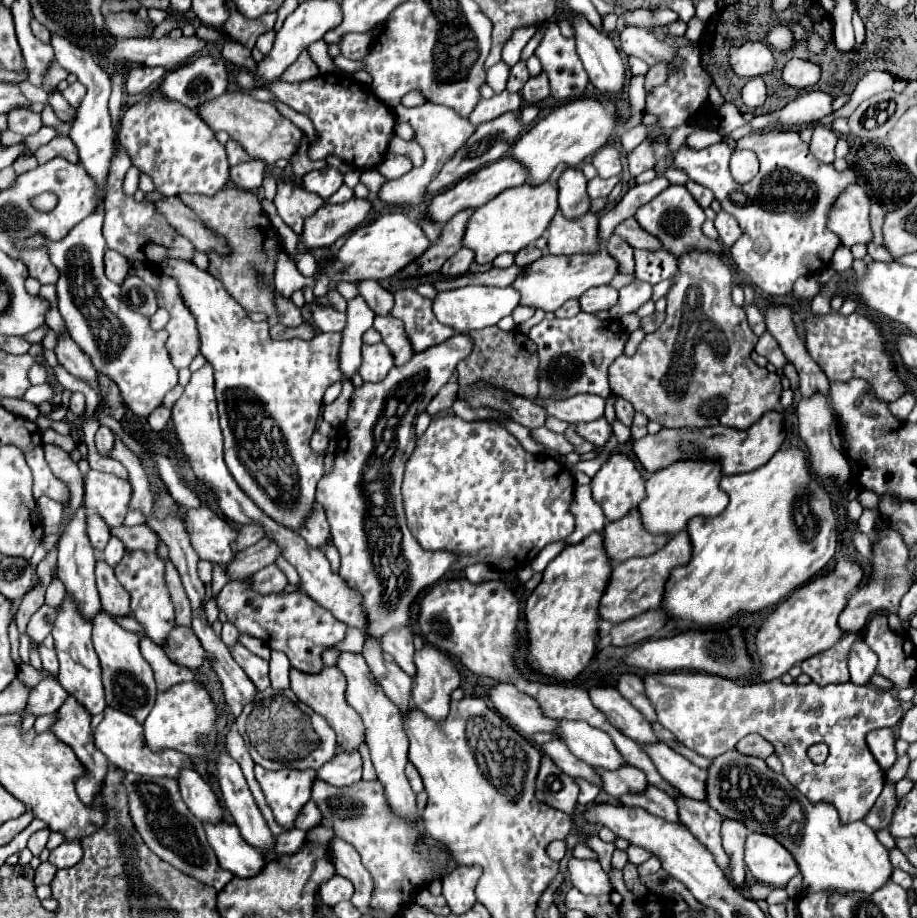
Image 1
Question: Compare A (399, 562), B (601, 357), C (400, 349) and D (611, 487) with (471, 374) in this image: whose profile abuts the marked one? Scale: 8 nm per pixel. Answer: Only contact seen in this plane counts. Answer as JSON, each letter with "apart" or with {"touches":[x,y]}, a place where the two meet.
{"A":{"touches":[468,354]},"B":{"touches":[538,359]},"C":"apart","D":"apart"}

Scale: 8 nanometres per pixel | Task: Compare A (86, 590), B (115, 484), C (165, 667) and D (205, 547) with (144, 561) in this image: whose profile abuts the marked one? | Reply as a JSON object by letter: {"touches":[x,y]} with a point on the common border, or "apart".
{"A":"apart","B":"apart","C":{"touches":[152,641]},"D":"apart"}

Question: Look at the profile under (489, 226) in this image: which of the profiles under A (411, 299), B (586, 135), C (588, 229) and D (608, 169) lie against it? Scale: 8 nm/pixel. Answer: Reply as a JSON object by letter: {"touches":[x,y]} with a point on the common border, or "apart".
{"A":"apart","B":{"touches":[548,176]},"C":{"touches":[550,221]},"D":"apart"}

